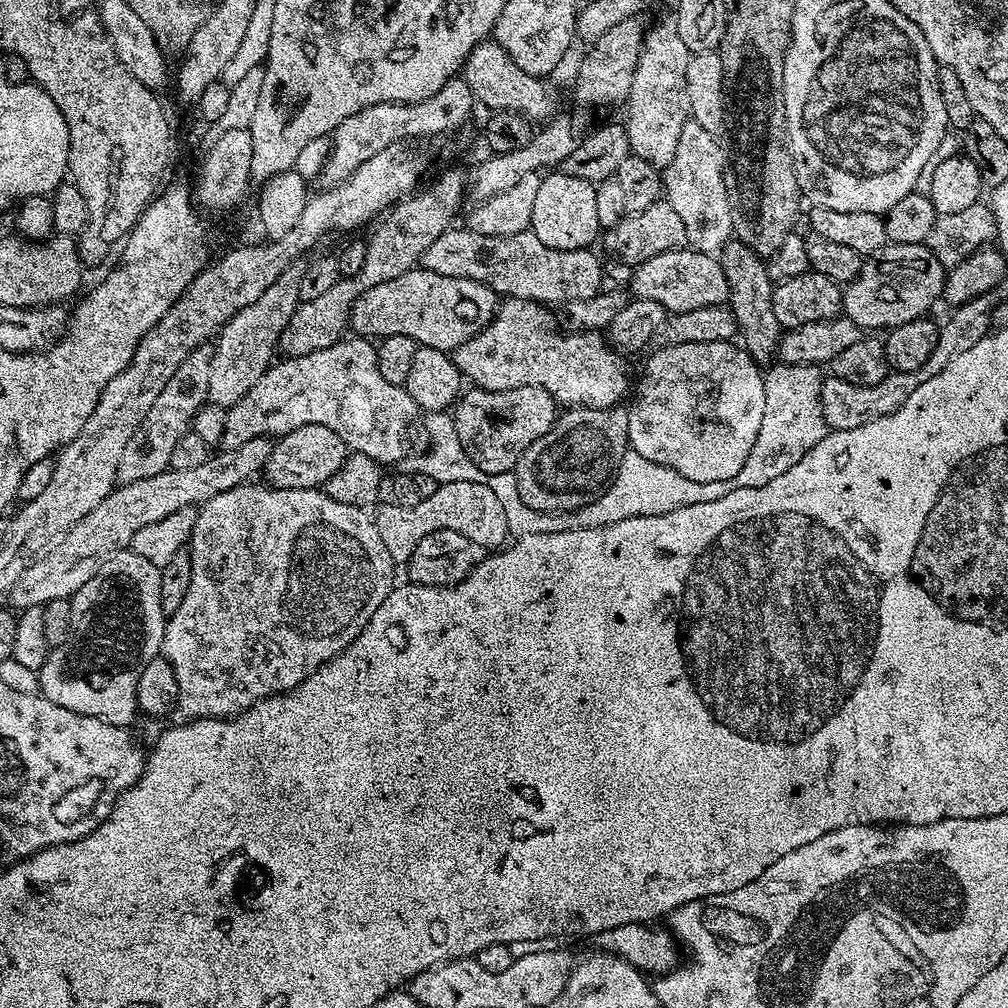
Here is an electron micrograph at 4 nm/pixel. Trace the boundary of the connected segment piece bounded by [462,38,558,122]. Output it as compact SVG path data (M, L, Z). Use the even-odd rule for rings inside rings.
M495 39L482 40L470 50L462 69L462 79L470 86L477 105L485 104L488 110L517 112L533 122L548 122L557 115L556 92L547 84L549 81L526 74L526 70L519 68Z

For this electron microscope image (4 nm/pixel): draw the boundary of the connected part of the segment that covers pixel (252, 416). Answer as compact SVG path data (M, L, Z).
M345 338L326 350L315 351L306 356L294 356L273 363L271 368L250 386L250 390L234 407L227 409L224 448L242 446L242 442L250 442L255 436L279 438L285 432L298 426L326 426L342 438L354 452L366 454L366 458L374 458L381 466L399 465L409 455L412 444L412 423L417 423L418 409L414 398L401 385L386 382L382 378L382 370L378 370L378 354L376 344L368 338Z

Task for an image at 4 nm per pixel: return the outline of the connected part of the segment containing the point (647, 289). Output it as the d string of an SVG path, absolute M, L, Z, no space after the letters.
M691 246L675 248L662 254L654 254L654 258L635 265L635 267L631 269L631 272L631 295L637 300L658 302L658 306L662 306L665 313L668 314L685 312L686 310L699 310L702 306L718 306L719 304L724 304L728 298L726 274L722 274L722 266L720 265L719 259L711 252L697 252L696 249Z

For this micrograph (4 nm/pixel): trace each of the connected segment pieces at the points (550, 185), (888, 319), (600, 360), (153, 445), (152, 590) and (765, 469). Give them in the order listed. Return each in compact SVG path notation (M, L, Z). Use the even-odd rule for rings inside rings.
M552 170L541 179L538 186L538 198L534 202L534 218L530 231L535 234L546 246L554 250L578 250L579 248L591 249L592 243L597 243L602 229L598 222L597 213L598 198L596 197L596 185L586 182L582 178L570 178L570 174L559 170Z
M925 243L885 245L882 251L869 257L861 265L858 275L845 287L841 297L843 315L862 330L891 330L927 315L943 288L951 305L964 304L984 292L991 291L1005 275L1005 257L999 251L990 249L980 249L947 272L944 264L938 262L938 258L934 257Z
M513 296L501 299L499 301L494 318L484 327L474 338L470 338L462 345L461 348L455 349L454 359L461 377L469 385L485 388L486 390L514 390L518 386L542 386L542 390L546 390L555 398L557 405L563 406L565 409L570 408L615 408L621 403L620 400L624 396L624 391L628 388L628 368L624 365L625 357L612 347L611 343L599 331L580 330L576 336L563 336L556 329L556 320L552 317L553 309L551 307L540 304L536 300L523 300L522 298L514 298Z
M211 347L196 348L180 363L178 370L170 374L170 382L162 386L162 391L158 393L158 398L154 398L150 410L146 410L146 418L142 418L142 422L138 422L138 430L130 434L130 442L126 442L122 458L118 458L116 479L120 484L154 478L154 474L168 471L174 446L178 439L190 431L197 410L204 407L208 400L212 354Z
M121 550L112 553L93 571L90 582L82 586L70 597L72 601L72 629L70 638L62 646L51 649L46 658L46 662L39 670L39 691L50 702L58 706L66 706L66 710L74 710L74 714L86 714L90 718L98 718L102 722L110 722L119 728L128 728L131 720L138 716L136 706L136 691L138 690L138 678L146 666L146 662L153 660L155 656L161 655L162 645L164 642L164 625L166 617L162 610L162 578L160 577L160 568L154 566L154 562L146 562L146 558L138 558L131 550Z
M776 362L764 372L766 414L762 414L762 430L758 430L758 438L754 441L754 450L750 450L750 458L746 458L746 466L742 466L730 481L731 487L766 486L766 482L778 478L778 474L786 474L794 462L822 442L830 429L822 418L821 383L821 369L814 364Z

